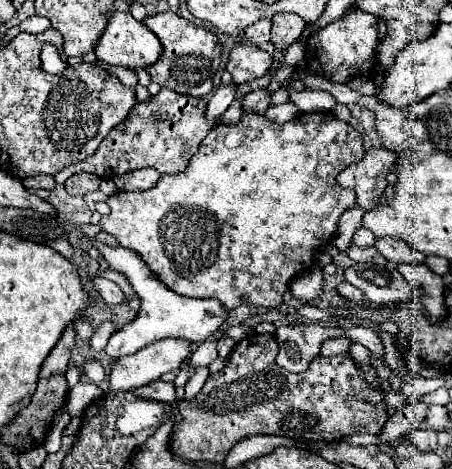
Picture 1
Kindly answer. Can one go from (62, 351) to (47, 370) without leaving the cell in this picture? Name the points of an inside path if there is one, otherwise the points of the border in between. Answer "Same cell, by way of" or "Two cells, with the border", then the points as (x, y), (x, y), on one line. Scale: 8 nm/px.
Same cell, by way of (55, 360)

